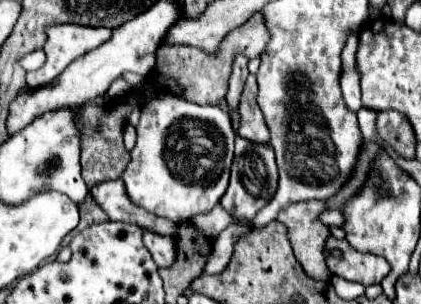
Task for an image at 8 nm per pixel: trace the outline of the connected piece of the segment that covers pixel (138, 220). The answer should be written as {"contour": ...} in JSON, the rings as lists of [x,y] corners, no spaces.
{"contour":[[[109,180],[109,182],[101,182],[93,186],[91,196],[105,210],[109,220],[137,224],[145,230],[151,230],[155,234],[169,236],[169,238],[175,238],[177,234],[179,226],[175,222],[169,222],[165,218],[155,218],[153,214],[147,214],[145,210],[135,208],[127,198],[125,186],[121,180]]]}

